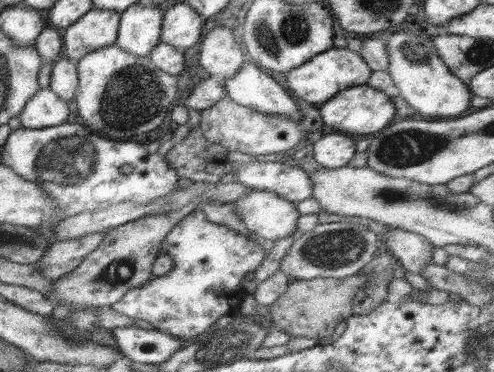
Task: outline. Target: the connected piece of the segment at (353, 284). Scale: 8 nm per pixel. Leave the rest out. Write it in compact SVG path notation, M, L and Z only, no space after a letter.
M353 275L347 278L314 278L292 282L284 294L269 307L269 316L277 330L292 337L322 339L331 336L334 328L354 314L352 298L368 278Z

